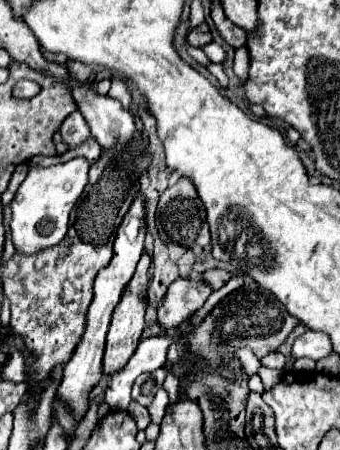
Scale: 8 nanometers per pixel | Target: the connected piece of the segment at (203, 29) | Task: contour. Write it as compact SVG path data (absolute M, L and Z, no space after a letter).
M202 23L202 25L194 27L194 29L190 29L188 35L186 35L186 41L188 41L192 47L204 47L206 43L210 43L212 37L210 37L210 29L208 29L208 25Z

